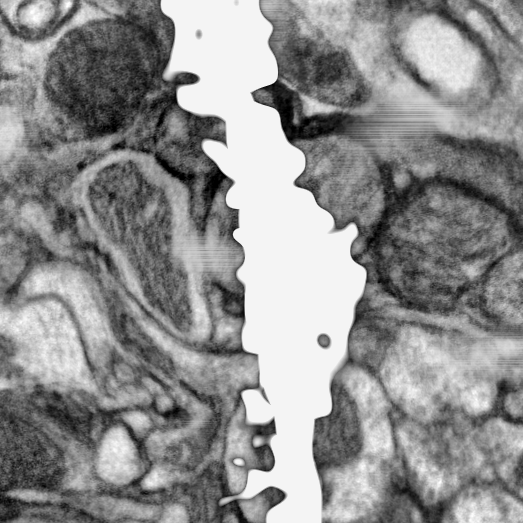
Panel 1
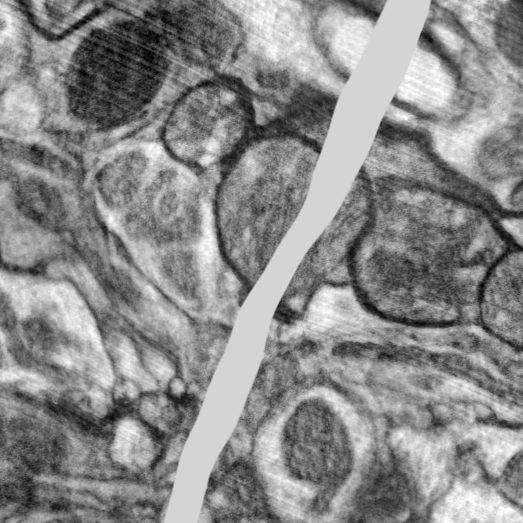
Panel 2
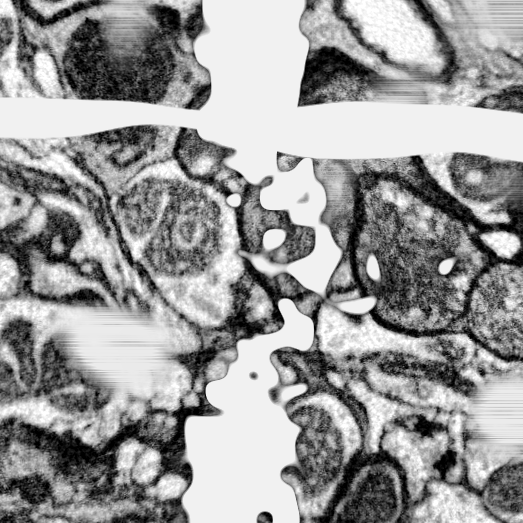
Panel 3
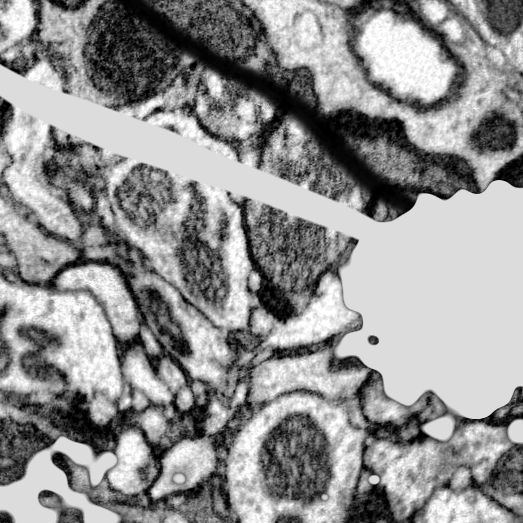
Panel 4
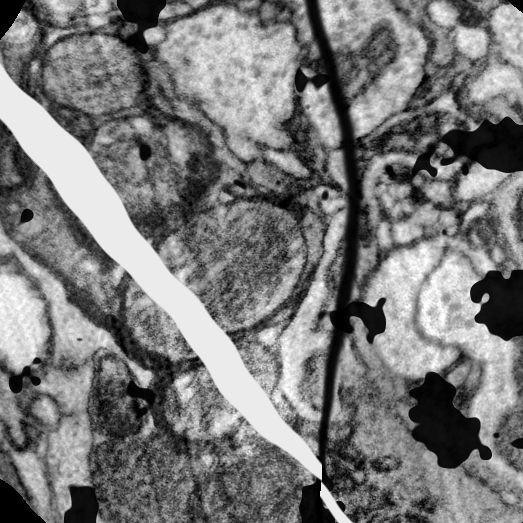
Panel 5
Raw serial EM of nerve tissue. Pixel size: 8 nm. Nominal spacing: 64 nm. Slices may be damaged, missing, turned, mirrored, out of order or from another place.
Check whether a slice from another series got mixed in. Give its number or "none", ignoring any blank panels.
none

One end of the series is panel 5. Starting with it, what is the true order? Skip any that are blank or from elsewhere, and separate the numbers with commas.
5, 1, 4, 2, 3

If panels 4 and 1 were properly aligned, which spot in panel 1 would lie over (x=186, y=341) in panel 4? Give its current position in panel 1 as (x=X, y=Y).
(x=153, y=351)

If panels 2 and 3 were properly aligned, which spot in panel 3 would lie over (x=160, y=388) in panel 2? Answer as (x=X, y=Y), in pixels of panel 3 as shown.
(x=171, y=404)

